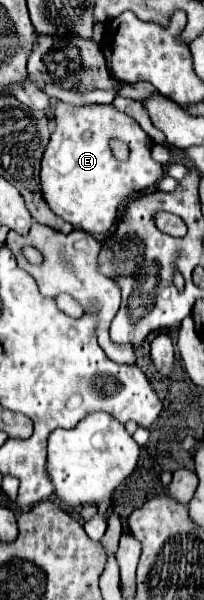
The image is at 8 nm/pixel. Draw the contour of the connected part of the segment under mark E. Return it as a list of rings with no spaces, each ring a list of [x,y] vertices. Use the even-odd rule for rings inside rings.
[[[67,103],[55,105],[55,131],[41,159],[41,173],[39,173],[41,191],[49,209],[53,209],[55,215],[69,221],[73,229],[81,229],[87,233],[107,233],[113,227],[117,211],[127,201],[127,197],[131,197],[137,191],[155,187],[163,177],[163,173],[165,167],[151,159],[149,135],[129,115],[115,111],[111,105],[89,105],[89,107],[71,107]],[[113,137],[125,141],[131,149],[129,159],[123,163],[111,155],[109,139]]]

